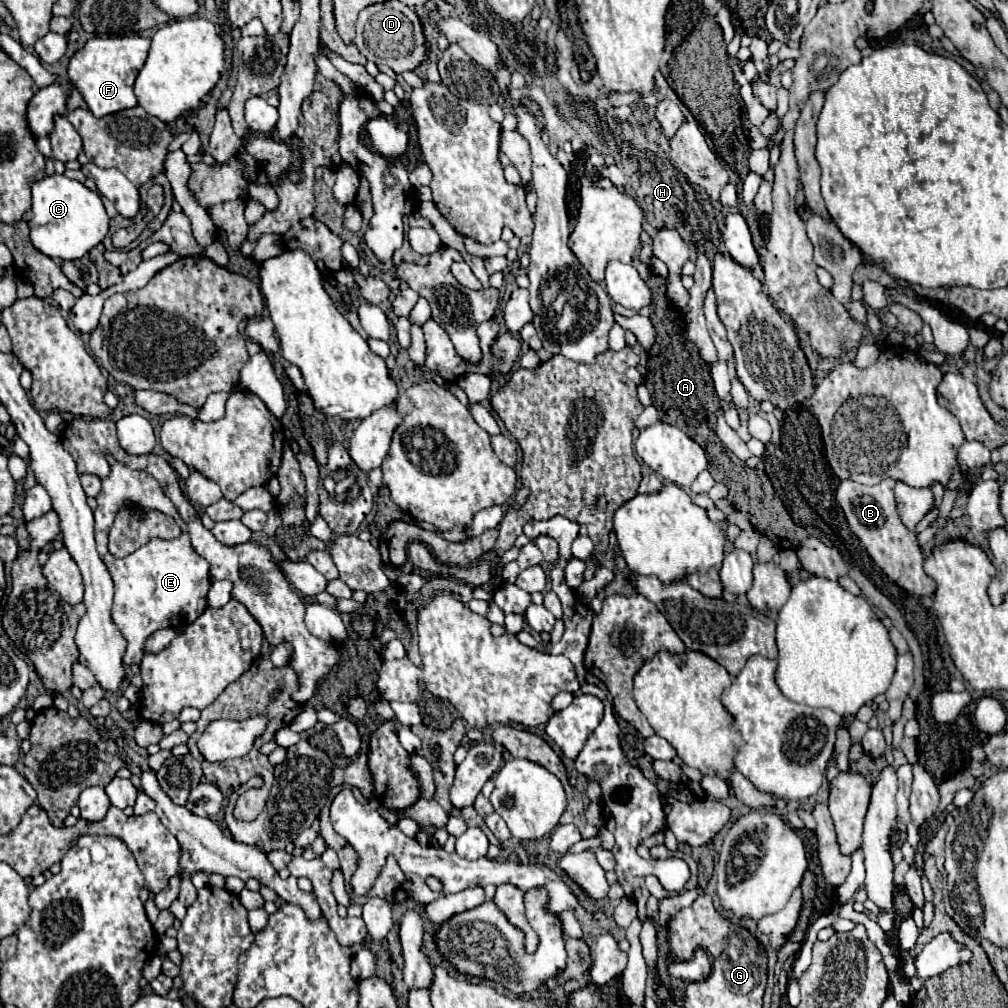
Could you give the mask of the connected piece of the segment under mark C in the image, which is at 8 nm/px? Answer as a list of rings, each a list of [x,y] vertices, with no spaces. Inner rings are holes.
[[[45,176],[33,184],[33,208],[29,228],[33,246],[49,256],[61,260],[83,258],[91,248],[103,242],[109,232],[109,216],[97,192],[91,192],[77,180],[67,176]]]

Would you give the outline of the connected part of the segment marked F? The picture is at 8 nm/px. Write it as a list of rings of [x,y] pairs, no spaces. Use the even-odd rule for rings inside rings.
[[[115,36],[115,38],[93,38],[89,40],[83,50],[71,56],[69,60],[69,78],[73,86],[83,94],[89,110],[93,116],[103,118],[107,114],[133,108],[137,104],[133,84],[147,60],[151,40],[143,36]]]

